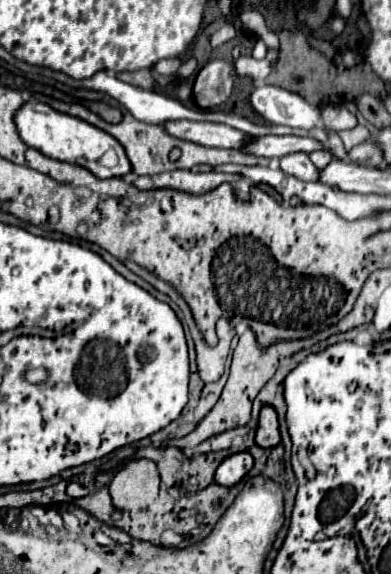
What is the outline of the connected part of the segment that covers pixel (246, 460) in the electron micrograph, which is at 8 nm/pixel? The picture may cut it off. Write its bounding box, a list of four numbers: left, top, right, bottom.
[215,452,253,486]

